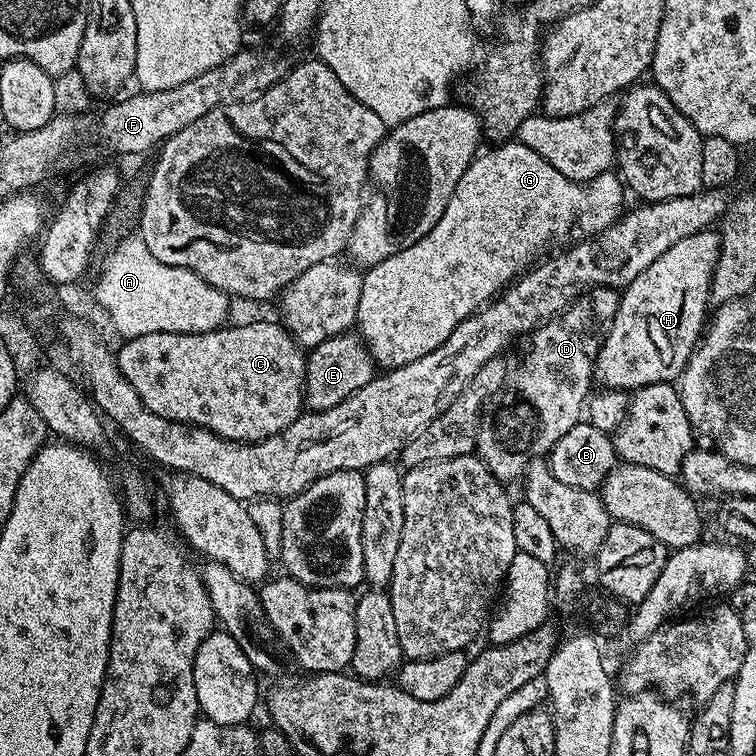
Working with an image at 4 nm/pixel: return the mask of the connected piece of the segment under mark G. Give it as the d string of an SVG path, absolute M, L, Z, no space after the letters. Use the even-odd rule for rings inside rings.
M500 142L492 146L489 152L483 152L481 151L473 159L472 165L462 174L462 178L458 178L458 186L454 186L454 194L450 194L450 202L446 202L446 210L442 210L442 218L438 218L438 222L430 230L430 234L426 234L418 242L414 242L414 246L410 246L382 262L378 262L373 268L367 269L363 273L362 298L358 298L358 314L356 315L355 327L358 329L358 335L363 340L364 346L372 356L373 361L381 369L401 368L418 358L426 358L426 354L430 354L430 350L438 350L438 346L442 346L442 342L446 342L450 338L450 334L454 334L456 327L465 318L483 308L497 293L513 283L518 274L523 274L533 267L549 251L547 248L551 244L556 244L559 240L566 239L571 234L572 227L575 224L584 231L581 233L595 234L610 227L612 223L620 219L625 211L624 196L626 197L626 188L622 183L621 177L615 171L606 171L598 174L593 180L580 183L566 178L546 158L540 157L530 147L517 142Z

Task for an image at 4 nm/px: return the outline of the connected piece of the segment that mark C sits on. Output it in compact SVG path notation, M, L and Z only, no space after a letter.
M252 320L233 328L221 326L214 332L155 332L123 341L118 348L120 373L154 414L183 424L209 428L227 440L253 444L286 430L302 414L306 352L283 323Z

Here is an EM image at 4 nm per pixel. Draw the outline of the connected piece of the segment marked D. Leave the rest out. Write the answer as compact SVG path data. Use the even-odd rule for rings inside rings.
M590 288L566 311L544 321L539 328L532 329L527 337L528 353L525 354L520 369L517 372L515 369L498 399L481 415L480 424L476 428L476 452L480 461L496 475L497 480L519 481L531 460L547 457L554 442L558 442L558 438L562 438L562 434L566 434L570 426L581 423L586 401L593 387L591 384L594 384L594 361L604 344L606 334L610 334L614 314L618 314L620 297L621 293L614 288Z

